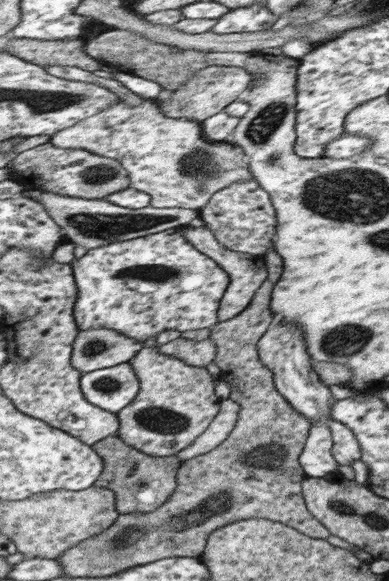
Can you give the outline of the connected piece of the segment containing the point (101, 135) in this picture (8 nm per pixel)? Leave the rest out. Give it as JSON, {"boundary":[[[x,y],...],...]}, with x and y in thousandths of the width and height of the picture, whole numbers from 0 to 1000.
{"boundary":[[[303,170],[298,181],[283,181],[249,198],[221,201],[131,234],[129,246],[159,256],[221,256],[231,263],[303,275],[319,291],[329,293],[337,322],[388,334],[388,353],[409,360],[458,356],[514,363],[566,325],[607,313],[632,313],[650,305],[643,279],[617,251],[581,243],[537,243],[522,229],[519,212],[478,203],[432,201],[419,194],[406,174],[391,170],[370,170],[370,177],[355,184],[329,184],[321,174]]]}

